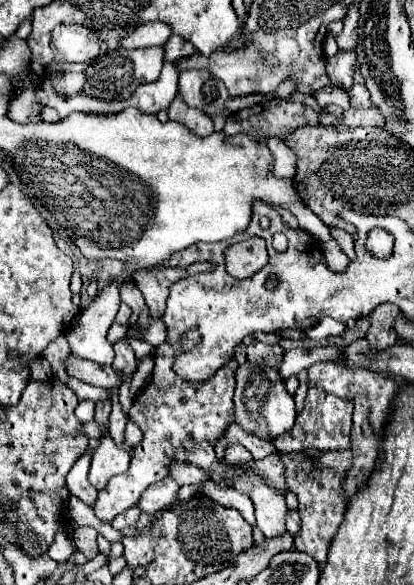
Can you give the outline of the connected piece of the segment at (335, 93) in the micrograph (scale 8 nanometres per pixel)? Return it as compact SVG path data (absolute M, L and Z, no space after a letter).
M327 86L327 88L321 88L317 94L315 94L315 100L321 108L325 108L327 104L337 104L341 108L349 108L349 100L347 100L347 94L343 90L335 90L333 86Z

